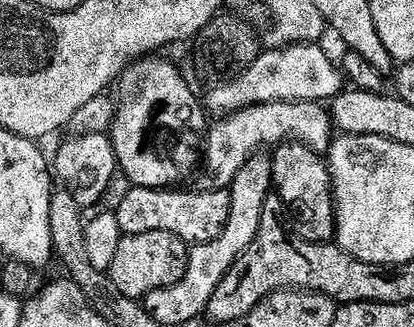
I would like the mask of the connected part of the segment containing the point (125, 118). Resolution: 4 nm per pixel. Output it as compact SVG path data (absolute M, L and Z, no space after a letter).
M149 54L141 59L132 61L118 77L120 84L120 104L115 105L112 118L110 137L112 136L112 152L120 163L122 171L128 175L128 184L138 188L168 188L169 161L164 160L156 153L152 145L152 135L159 128L184 128L191 120L196 120L202 112L202 100L192 93L190 85L184 81L184 76L168 60L163 60L163 55Z

